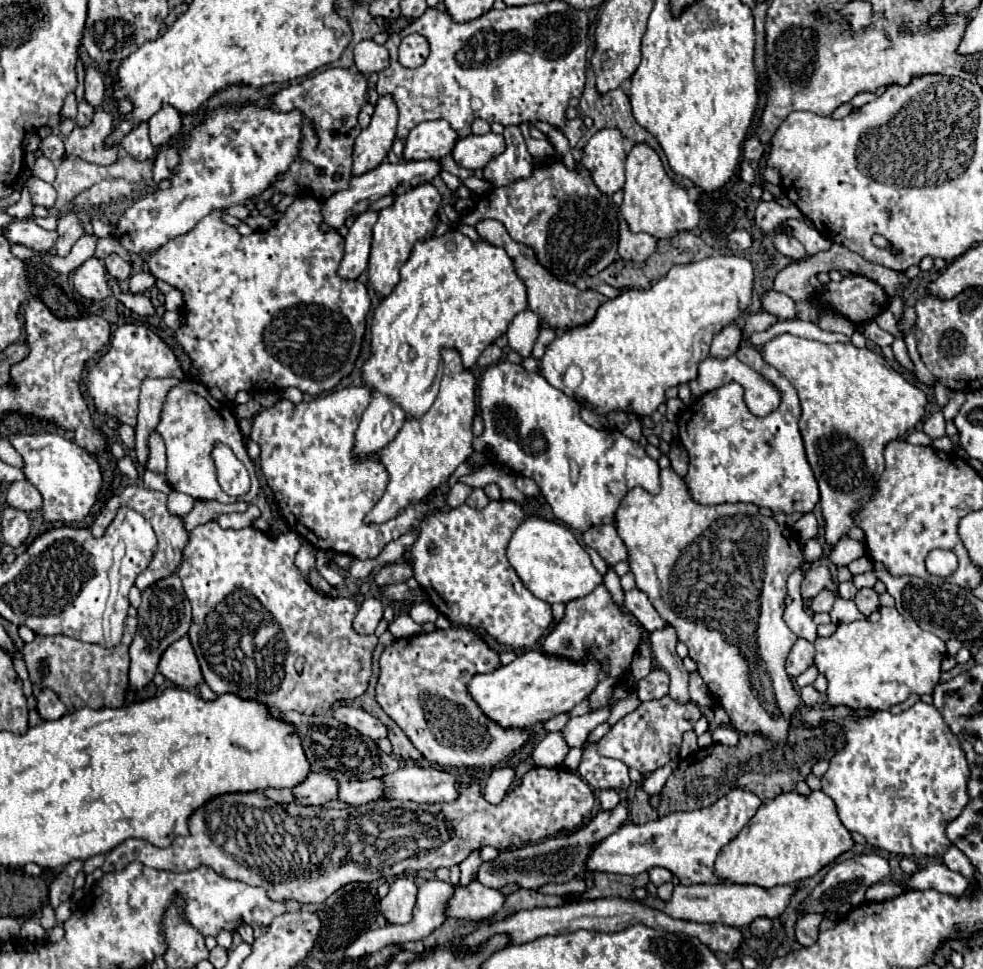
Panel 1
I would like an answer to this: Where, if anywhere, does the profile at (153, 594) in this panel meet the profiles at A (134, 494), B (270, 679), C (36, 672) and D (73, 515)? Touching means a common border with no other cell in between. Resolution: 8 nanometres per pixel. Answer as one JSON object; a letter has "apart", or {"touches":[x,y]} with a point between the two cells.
{"A":{"touches":[159,579]},"B":{"touches":[188,600]},"C":{"touches":[129,654]},"D":"apart"}

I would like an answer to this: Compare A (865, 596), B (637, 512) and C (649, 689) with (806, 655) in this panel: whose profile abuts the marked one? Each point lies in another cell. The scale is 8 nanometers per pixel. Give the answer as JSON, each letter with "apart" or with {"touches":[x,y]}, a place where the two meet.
{"A":"apart","B":{"touches":[786,658]},"C":"apart"}

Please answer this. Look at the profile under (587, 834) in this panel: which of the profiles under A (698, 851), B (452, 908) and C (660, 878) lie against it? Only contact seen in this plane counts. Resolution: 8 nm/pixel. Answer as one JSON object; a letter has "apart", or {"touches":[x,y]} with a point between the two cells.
{"A":{"touches":[599,841]},"B":{"touches":[485,885]},"C":"apart"}

